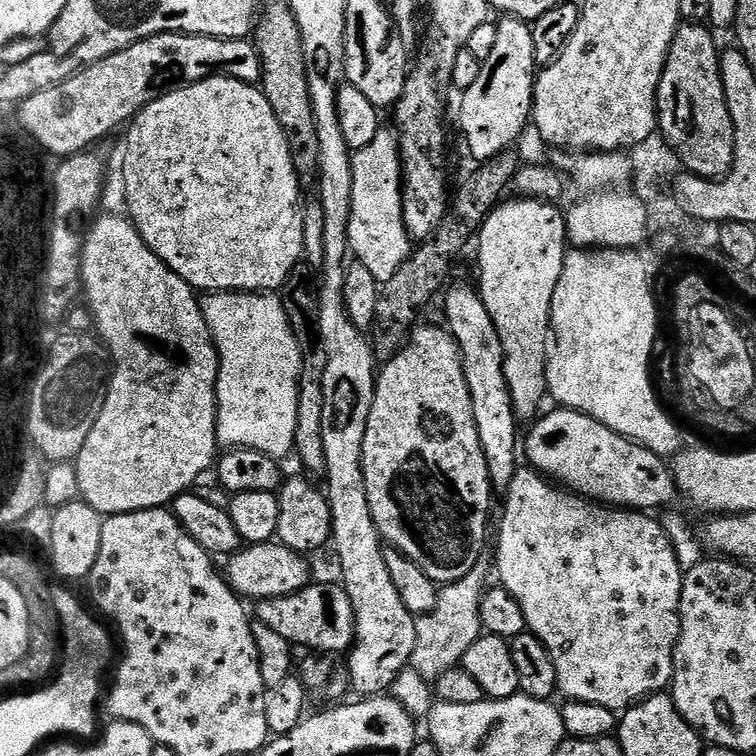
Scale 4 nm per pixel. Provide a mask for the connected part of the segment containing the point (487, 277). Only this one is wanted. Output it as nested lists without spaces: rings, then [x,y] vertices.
[[[515,199],[498,203],[480,227],[478,287],[482,302],[486,302],[486,310],[490,310],[490,318],[494,318],[494,326],[502,338],[504,373],[512,405],[521,421],[531,421],[541,411],[540,403],[550,392],[546,369],[550,364],[552,299],[558,278],[564,273],[564,254],[570,245],[565,213],[559,212],[555,203]]]

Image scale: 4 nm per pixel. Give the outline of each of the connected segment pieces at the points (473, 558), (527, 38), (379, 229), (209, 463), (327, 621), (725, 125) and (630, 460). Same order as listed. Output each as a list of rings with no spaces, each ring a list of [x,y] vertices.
[[[421,323],[412,329],[407,344],[394,358],[379,369],[376,378],[376,397],[370,406],[370,418],[366,422],[366,438],[362,442],[362,474],[366,482],[366,502],[370,502],[370,514],[374,518],[376,528],[381,537],[396,551],[401,552],[410,562],[422,566],[422,570],[437,585],[443,586],[462,579],[474,569],[479,555],[486,549],[484,539],[489,539],[488,515],[492,512],[492,495],[494,489],[490,470],[486,462],[486,454],[482,454],[482,442],[478,442],[478,426],[474,426],[474,410],[470,406],[470,390],[466,386],[466,374],[462,374],[462,358],[456,340],[447,327],[435,328],[432,324]]]
[[[504,18],[501,21],[496,24],[498,39],[494,41],[494,51],[482,61],[474,86],[459,97],[460,132],[476,162],[490,160],[511,149],[524,127],[529,127],[532,115],[532,92],[538,75],[532,30],[523,20]]]
[[[381,126],[369,145],[352,155],[353,197],[348,223],[348,245],[353,257],[383,284],[396,274],[412,253],[412,239],[405,228],[400,142],[397,133]]]
[[[97,215],[93,220],[88,235],[84,238],[84,249],[80,255],[80,283],[82,285],[83,299],[88,299],[86,305],[91,319],[94,321],[95,331],[99,339],[103,340],[109,353],[114,371],[108,381],[108,387],[104,394],[104,405],[94,422],[94,430],[90,430],[90,438],[82,446],[82,450],[76,455],[74,461],[78,474],[78,486],[80,487],[79,499],[86,501],[94,510],[100,512],[101,517],[117,516],[123,512],[141,512],[147,508],[162,508],[171,505],[178,496],[184,495],[193,487],[192,483],[211,469],[218,460],[218,441],[216,438],[216,423],[218,422],[218,406],[216,405],[216,383],[220,373],[220,355],[216,349],[216,343],[212,340],[212,332],[208,329],[206,318],[200,309],[200,300],[196,289],[191,288],[170,266],[166,266],[146,246],[141,238],[140,231],[132,223],[128,216]]]
[[[313,582],[292,596],[261,600],[255,608],[254,616],[259,623],[271,626],[277,634],[282,634],[282,638],[286,638],[294,646],[300,647],[301,644],[302,647],[308,648],[304,650],[315,650],[320,654],[344,654],[351,649],[356,639],[354,606],[350,602],[348,591],[339,583]]]
[[[684,22],[670,42],[662,78],[656,91],[656,122],[663,143],[672,148],[677,161],[689,175],[708,180],[723,179],[733,166],[734,122],[726,106],[726,94],[720,77],[721,49],[716,48],[713,29],[700,22]]]
[[[560,406],[555,410],[557,412],[546,413],[545,411],[531,425],[533,428],[528,432],[528,441],[525,444],[523,441],[522,444],[523,451],[524,448],[528,451],[527,463],[541,476],[559,482],[565,489],[595,503],[625,510],[656,510],[652,508],[658,507],[659,504],[668,504],[674,498],[677,499],[676,480],[672,477],[669,465],[661,457],[653,454],[648,448],[642,447],[635,440],[627,440],[614,430],[602,426],[602,422],[581,412],[575,412],[573,408]]]

